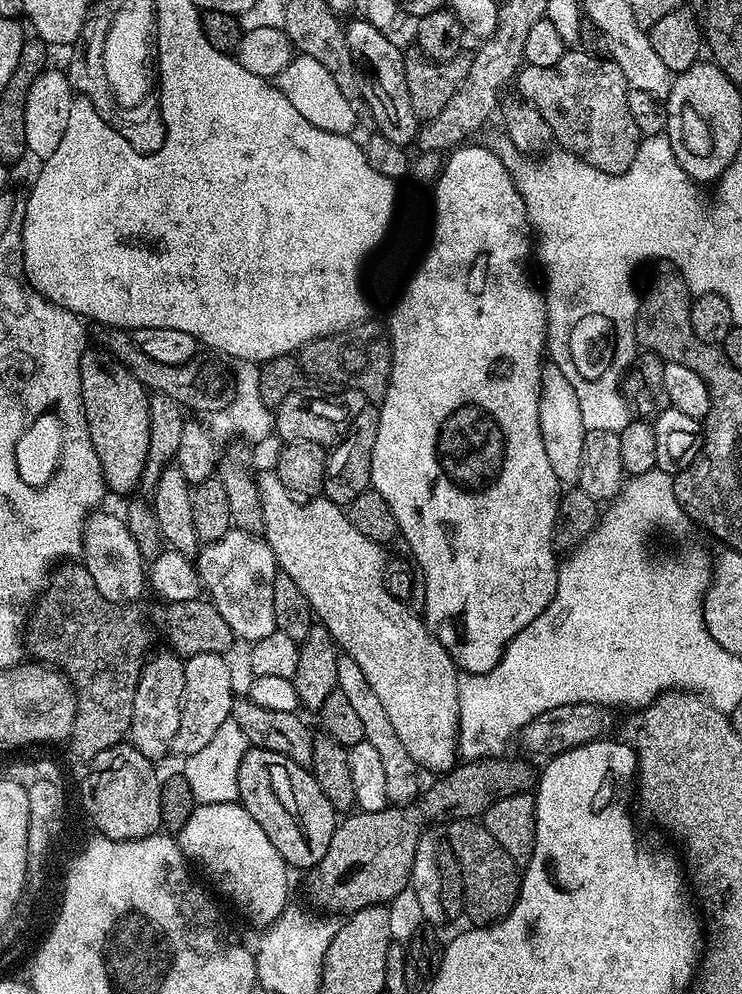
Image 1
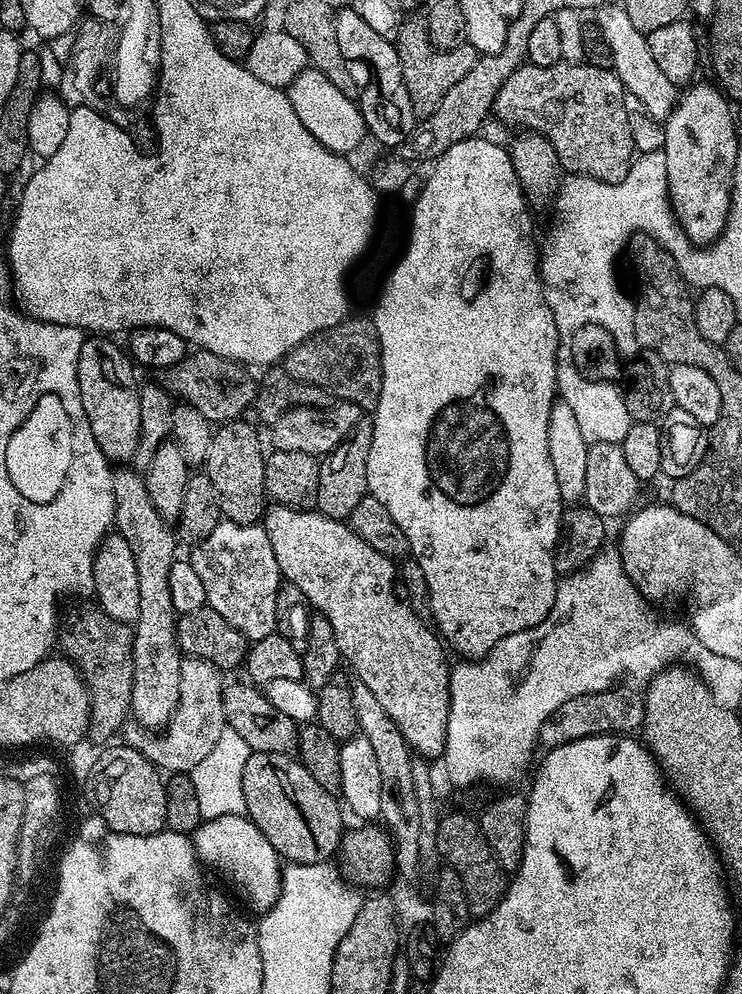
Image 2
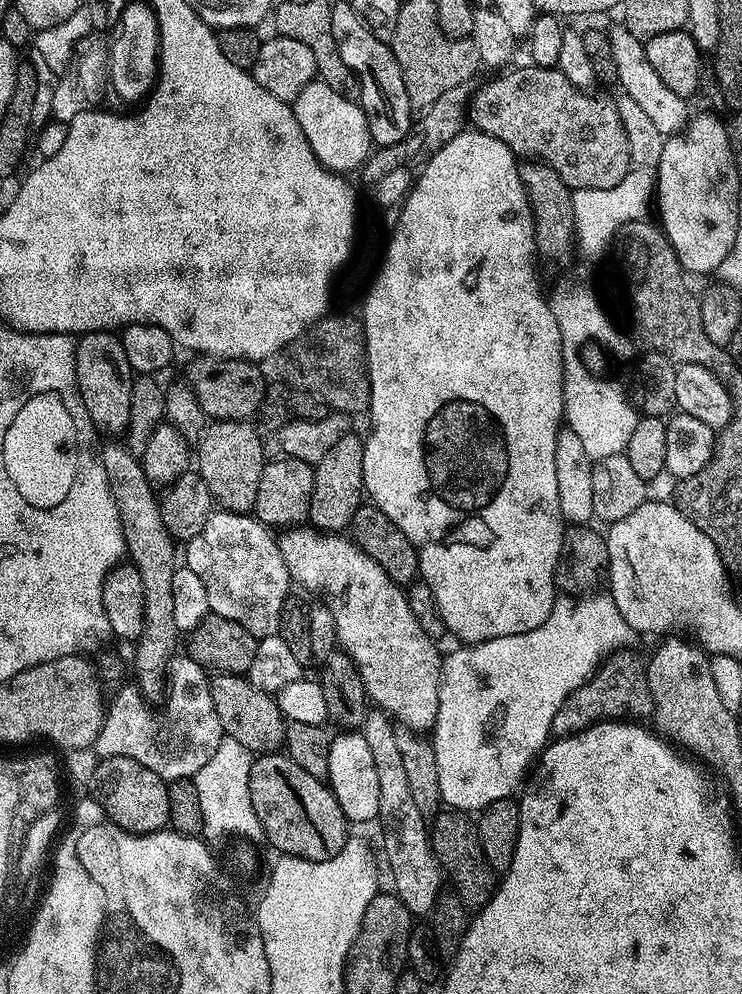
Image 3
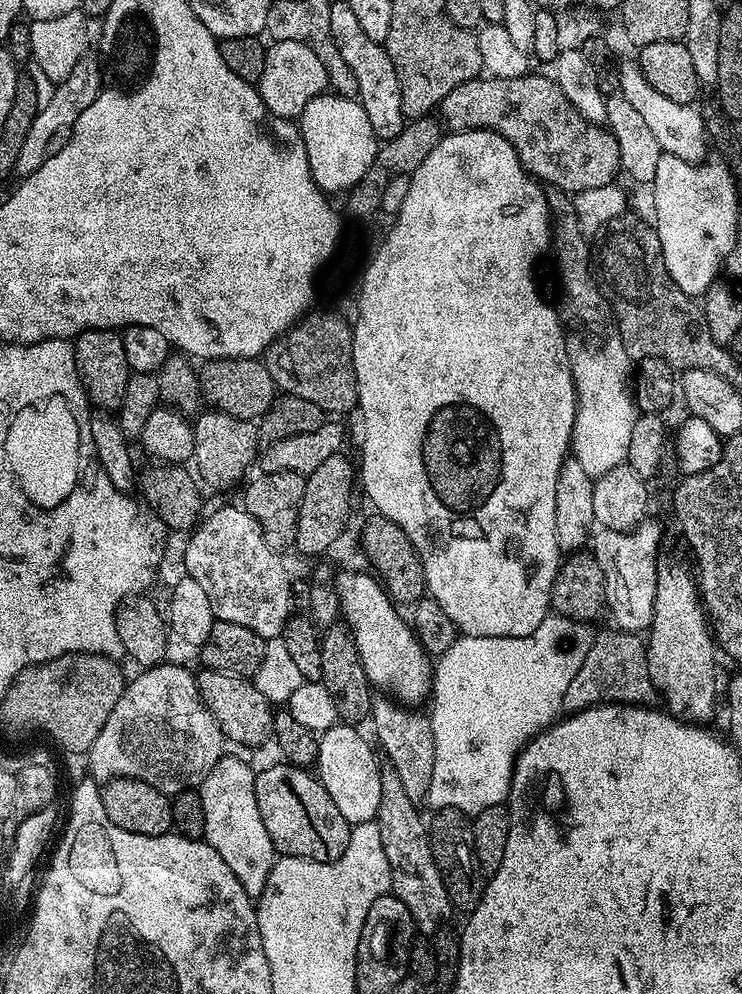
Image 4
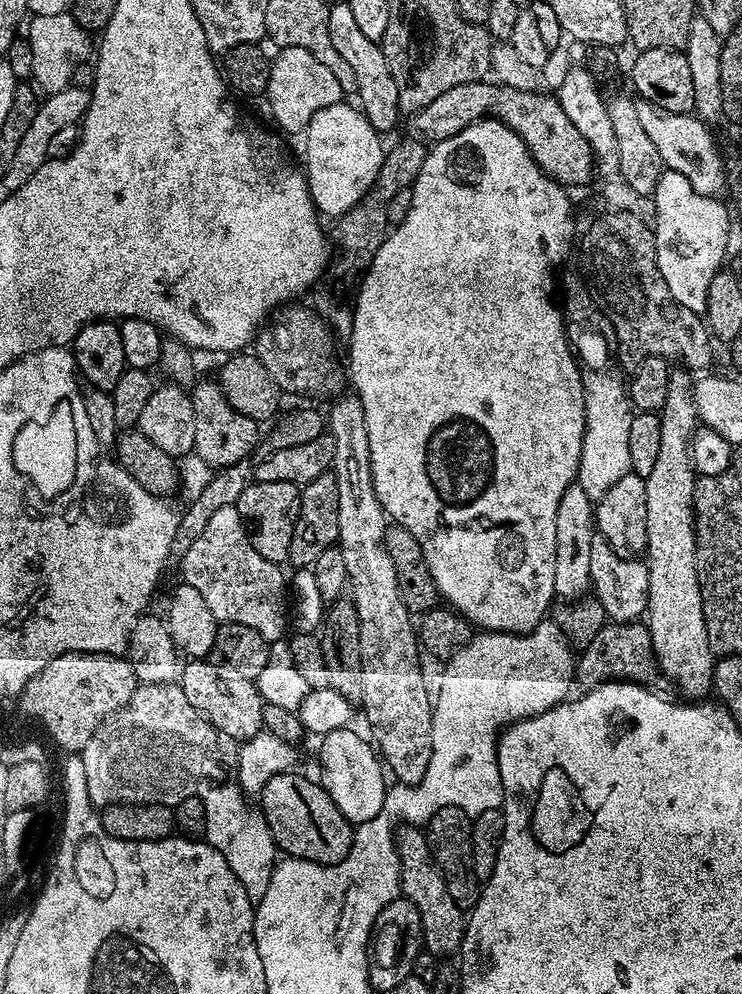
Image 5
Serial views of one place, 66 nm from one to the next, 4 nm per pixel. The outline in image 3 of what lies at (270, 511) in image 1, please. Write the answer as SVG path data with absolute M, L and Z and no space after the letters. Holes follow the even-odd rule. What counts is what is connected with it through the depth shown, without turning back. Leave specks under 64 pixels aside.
M297 526L281 531L278 536L280 545L280 553L286 562L286 570L288 571L291 583L293 585L301 584L308 592L313 592L316 598L319 598L325 606L330 610L330 614L334 614L334 626L336 627L336 638L339 647L347 652L348 657L354 662L354 666L358 666L358 674L364 683L364 691L368 693L368 699L379 711L387 712L389 717L400 728L408 728L412 732L421 734L431 733L436 726L438 718L438 690L440 689L440 665L442 663L442 652L439 652L437 641L432 640L426 634L426 630L422 630L422 626L418 626L418 618L414 618L414 614L408 605L408 597L405 589L401 585L393 582L386 574L386 570L382 570L382 566L378 566L378 562L374 562L374 558L370 558L370 554L366 554L351 539L345 538L340 534L329 534L321 532L311 526Z

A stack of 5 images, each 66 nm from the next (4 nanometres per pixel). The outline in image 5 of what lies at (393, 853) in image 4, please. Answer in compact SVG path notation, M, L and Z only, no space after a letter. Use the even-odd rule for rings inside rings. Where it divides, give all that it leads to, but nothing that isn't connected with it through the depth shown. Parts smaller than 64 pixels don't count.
M416 826L397 827L394 847L400 863L400 891L403 899L410 901L418 910L424 935L423 947L437 958L455 957L459 953L460 943L464 941L466 916L454 902L454 898L450 898L450 890L446 890L446 882L432 856L427 835Z

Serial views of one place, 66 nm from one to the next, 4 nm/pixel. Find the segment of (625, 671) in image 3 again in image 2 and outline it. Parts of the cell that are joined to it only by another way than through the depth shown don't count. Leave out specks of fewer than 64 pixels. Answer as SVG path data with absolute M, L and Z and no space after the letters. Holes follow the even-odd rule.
M613 686L601 692L591 692L582 694L578 698L570 698L570 702L562 702L562 706L554 710L554 714L546 718L546 722L542 722L539 743L544 744L545 749L549 749L578 742L578 738L639 733L644 727L646 706L643 695L632 688L635 687Z

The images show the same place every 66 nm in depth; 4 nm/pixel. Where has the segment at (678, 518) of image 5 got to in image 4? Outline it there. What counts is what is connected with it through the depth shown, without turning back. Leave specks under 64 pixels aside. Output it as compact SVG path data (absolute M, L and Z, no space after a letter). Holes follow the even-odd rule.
M661 559L656 566L656 598L652 607L652 627L646 632L646 647L648 649L648 669L650 678L654 682L656 691L660 693L667 711L675 716L677 720L683 720L686 724L699 724L701 726L709 723L708 719L716 712L716 652L718 656L718 645L714 639L713 629L710 627L709 617L706 615L706 608L702 603L702 596L698 591L698 580L692 572L680 560Z

